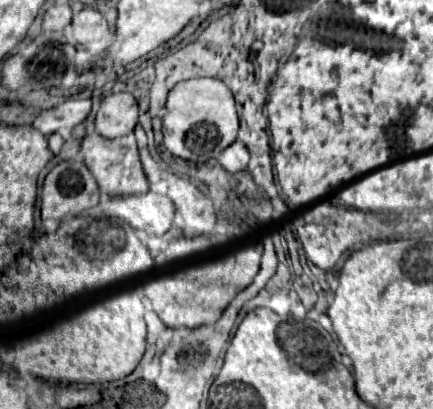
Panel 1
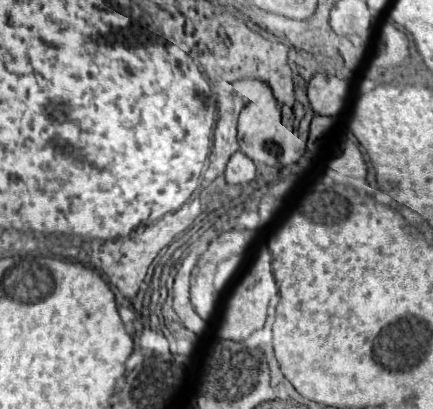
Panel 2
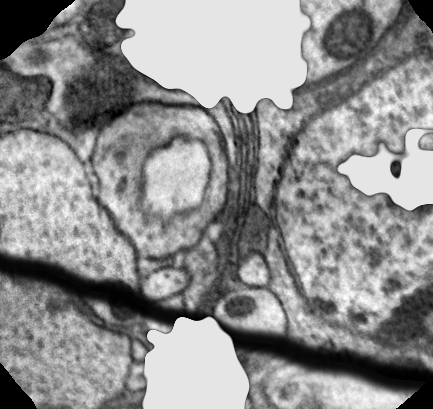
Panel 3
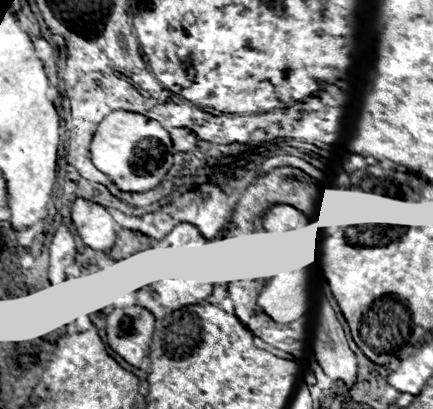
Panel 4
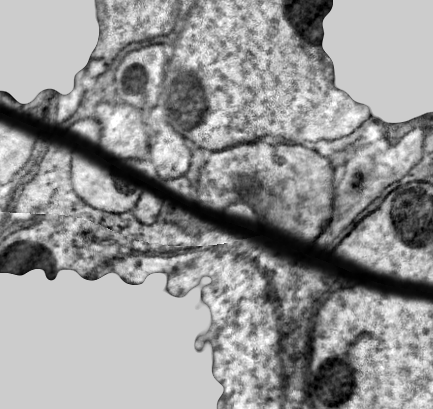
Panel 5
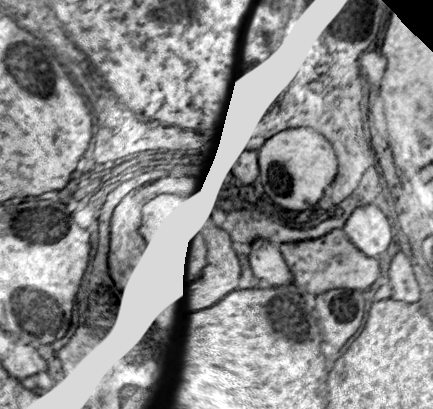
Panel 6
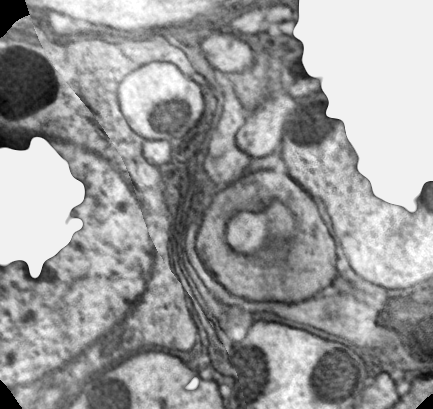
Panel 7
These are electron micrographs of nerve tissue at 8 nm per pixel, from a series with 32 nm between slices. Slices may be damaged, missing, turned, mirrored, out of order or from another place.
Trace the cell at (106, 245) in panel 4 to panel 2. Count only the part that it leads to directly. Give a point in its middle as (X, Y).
(328, 97)

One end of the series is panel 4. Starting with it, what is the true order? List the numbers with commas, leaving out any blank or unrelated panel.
4, 7, 5, 1, 6, 3, 2

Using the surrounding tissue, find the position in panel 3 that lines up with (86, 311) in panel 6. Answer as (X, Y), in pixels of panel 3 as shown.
(108, 69)

